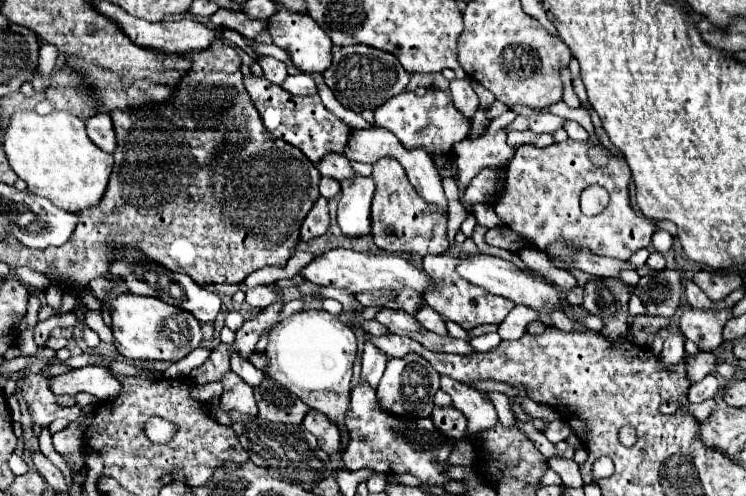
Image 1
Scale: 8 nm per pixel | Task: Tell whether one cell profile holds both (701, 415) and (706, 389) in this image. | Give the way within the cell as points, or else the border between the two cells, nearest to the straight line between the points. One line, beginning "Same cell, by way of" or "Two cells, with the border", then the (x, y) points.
Two cells, with the border (689, 402), (696, 404), (715, 398)

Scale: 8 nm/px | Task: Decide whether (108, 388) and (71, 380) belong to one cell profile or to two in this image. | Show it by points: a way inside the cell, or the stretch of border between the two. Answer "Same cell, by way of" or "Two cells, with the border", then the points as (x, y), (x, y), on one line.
Same cell, by way of (90, 387)

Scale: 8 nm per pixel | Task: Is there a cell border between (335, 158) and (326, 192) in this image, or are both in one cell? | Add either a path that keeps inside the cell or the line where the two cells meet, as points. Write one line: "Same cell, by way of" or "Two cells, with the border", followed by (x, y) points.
Two cells, with the border (321, 176), (329, 177), (341, 182)

